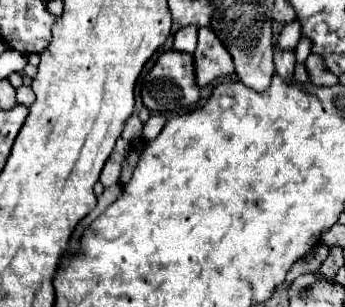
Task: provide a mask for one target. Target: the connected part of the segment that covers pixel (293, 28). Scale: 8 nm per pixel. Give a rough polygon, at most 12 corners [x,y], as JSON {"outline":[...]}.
{"outline":[[288,23],[276,45],[294,49],[300,41],[300,23]]}

